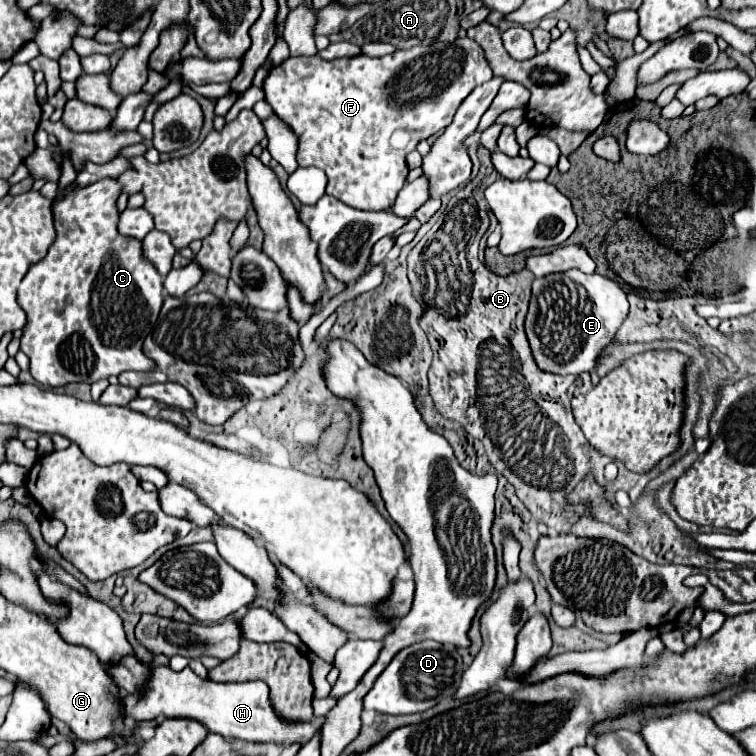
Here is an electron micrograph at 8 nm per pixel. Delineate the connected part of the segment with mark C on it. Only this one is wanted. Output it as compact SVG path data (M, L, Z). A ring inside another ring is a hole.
M100 179L88 187L78 187L76 181L66 185L62 189L62 193L54 199L52 203L52 215L54 215L54 229L56 229L56 239L48 251L48 255L44 257L44 263L36 263L36 267L32 267L32 271L28 271L28 275L22 279L20 289L18 289L18 303L24 307L26 315L28 315L28 327L24 327L24 335L22 335L22 351L30 357L30 373L32 377L42 383L42 385L50 385L50 387L60 387L72 381L82 381L82 383L96 383L100 379L108 379L112 375L120 375L124 371L152 371L154 363L142 353L142 343L146 339L146 335L152 331L152 327L158 321L162 303L164 303L164 283L162 277L158 275L158 271L154 267L150 267L148 263L144 263L142 259L142 243L138 239L128 239L124 235L118 233L118 207L116 207L116 199L122 193L122 185L118 183L118 179Z

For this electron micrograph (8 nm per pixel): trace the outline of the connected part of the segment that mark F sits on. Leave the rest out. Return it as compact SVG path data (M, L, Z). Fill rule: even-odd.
M464 37L454 43L418 45L378 59L368 55L332 61L318 55L290 57L270 69L264 79L264 93L274 113L300 137L300 167L320 167L328 175L328 195L356 209L388 211L410 173L406 155L414 151L420 141L444 131L472 89L492 77L494 73L486 61L484 49L476 41Z

